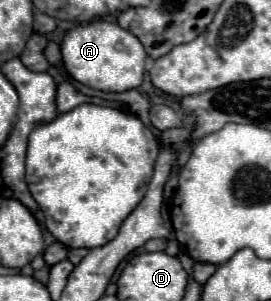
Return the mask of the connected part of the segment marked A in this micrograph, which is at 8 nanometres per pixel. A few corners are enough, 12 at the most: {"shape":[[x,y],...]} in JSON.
{"shape":[[93,20],[61,42],[65,70],[101,92],[137,88],[141,42]]}

